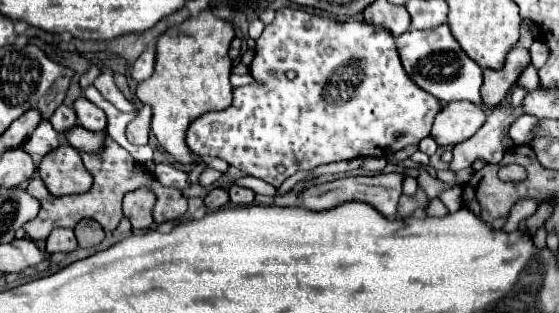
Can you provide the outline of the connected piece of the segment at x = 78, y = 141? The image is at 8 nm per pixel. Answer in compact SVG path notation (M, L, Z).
M76 125L74 129L70 129L66 133L66 139L70 141L70 145L74 149L80 149L80 151L98 151L102 149L102 143L104 143L104 133L90 133L86 129L80 129L80 125Z

